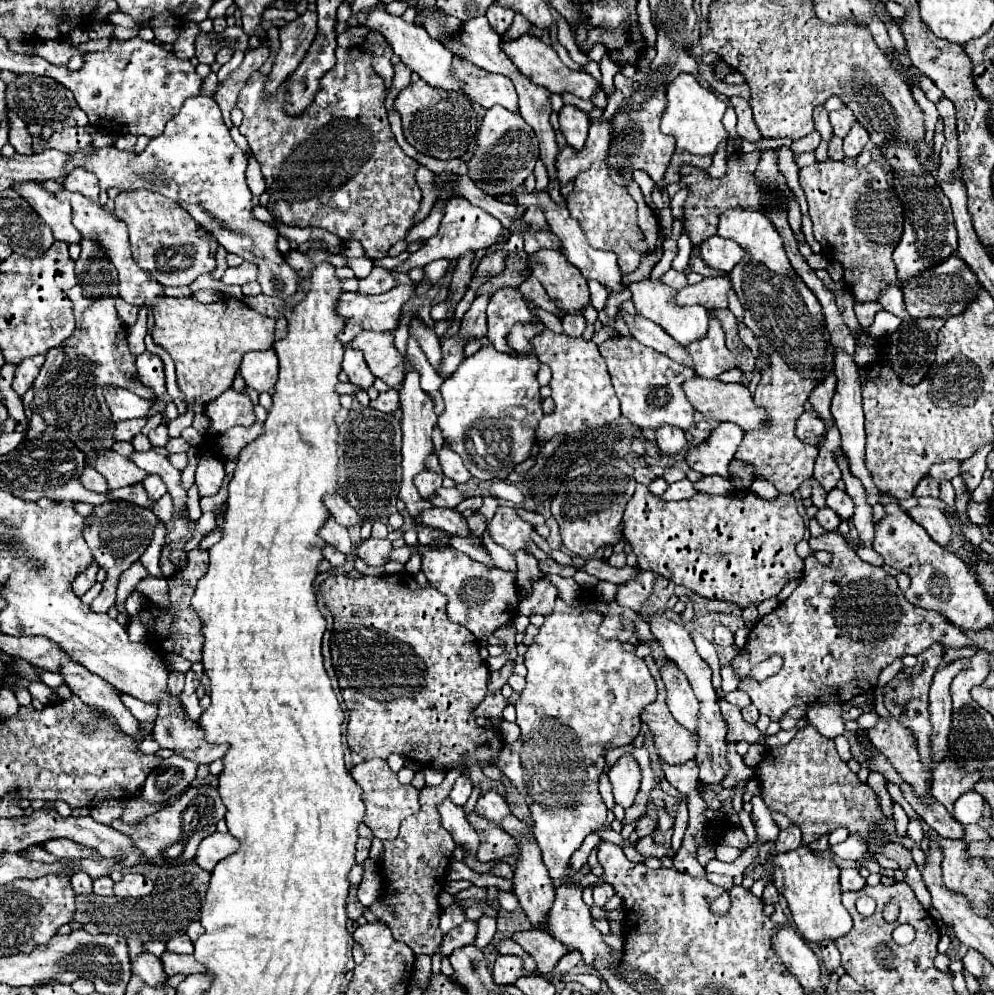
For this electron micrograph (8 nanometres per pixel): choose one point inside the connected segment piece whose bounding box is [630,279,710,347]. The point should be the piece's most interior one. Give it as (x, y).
(652, 299)

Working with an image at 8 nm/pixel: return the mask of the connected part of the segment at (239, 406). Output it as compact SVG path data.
M228 389L210 405L204 407L204 413L210 419L210 429L206 433L206 443L210 445L216 435L226 431L228 427L234 425L244 425L250 427L254 423L254 405L246 393L236 393Z

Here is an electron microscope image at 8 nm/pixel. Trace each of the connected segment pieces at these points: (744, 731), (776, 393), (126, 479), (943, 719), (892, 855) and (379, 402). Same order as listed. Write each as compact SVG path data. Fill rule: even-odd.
M718 699L718 705L720 705L722 717L724 717L726 727L728 727L728 735L726 735L728 741L748 741L748 743L766 745L766 735L760 735L756 725L748 725L742 719L740 709L736 705L730 705L724 699Z
M728 209L720 215L718 235L740 243L746 257L758 263L736 265L730 277L744 307L744 323L758 337L760 349L770 361L754 393L754 403L766 411L768 419L764 427L744 435L734 457L752 465L756 477L772 481L780 493L794 493L804 479L812 477L818 457L818 447L802 443L794 435L794 425L804 411L804 401L810 397L814 385L818 385L818 379L824 381L832 371L834 347L830 345L818 299L792 269L782 247L782 237L764 213L754 209ZM788 359L794 359L794 363L790 365Z
M116 451L102 453L102 457L96 457L94 461L86 461L86 465L94 467L98 473L102 473L106 477L110 489L138 485L148 475L144 469L134 465L134 461L130 461L128 457L122 457Z
M956 659L946 663L934 673L932 685L930 685L930 717L932 717L932 729L934 729L934 739L932 739L932 753L936 761L942 761L942 753L946 753L946 733L950 731L950 709L952 701L948 695L948 687L952 679L970 667L970 659Z
M892 843L892 845L886 845L882 849L868 849L868 851L870 853L884 853L888 859L894 859L902 871L908 871L908 867L912 865L912 851L900 843Z
M388 389L386 393L380 393L376 401L370 401L370 405L378 411L384 411L384 413L394 413L398 407L400 407L400 397L398 397L398 391L396 389Z

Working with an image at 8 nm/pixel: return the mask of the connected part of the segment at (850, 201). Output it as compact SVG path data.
M828 157L826 161L816 161L814 165L800 169L800 185L808 199L810 219L814 223L814 239L822 245L822 255L842 265L846 285L852 291L856 303L878 301L888 285L898 283L894 261L890 255L896 249L904 231L904 207L894 187L888 185L888 175L884 167L876 161L860 167L854 161L836 161Z

